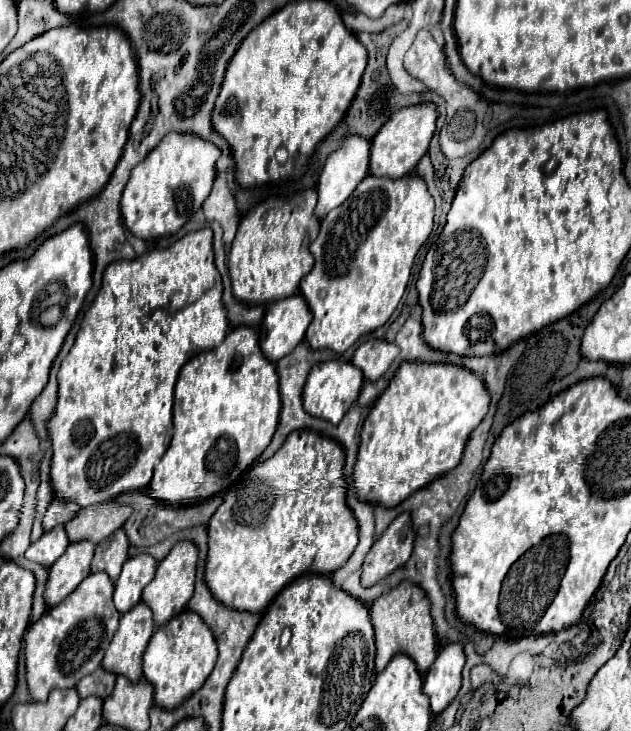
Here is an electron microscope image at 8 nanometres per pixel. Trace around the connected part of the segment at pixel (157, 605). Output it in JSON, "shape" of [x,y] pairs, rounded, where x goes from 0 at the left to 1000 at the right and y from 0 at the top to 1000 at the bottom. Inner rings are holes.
{"shape":[[[282,741],[269,758],[250,772],[244,793],[228,804],[225,824],[238,829],[244,840],[244,854],[257,856],[269,851],[282,837],[288,837],[307,813],[307,788],[311,788],[311,769],[314,769],[314,750],[304,741]]]}

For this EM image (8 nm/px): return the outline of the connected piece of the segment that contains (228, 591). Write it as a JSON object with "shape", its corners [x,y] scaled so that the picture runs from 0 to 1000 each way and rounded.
{"shape":[[[466,588],[460,591],[460,596],[453,599],[450,610],[422,632],[403,635],[355,679],[355,687],[345,692],[345,698],[339,700],[339,706],[330,714],[330,761],[326,761],[326,774],[323,774],[323,791],[326,799],[333,804],[333,810],[339,813],[339,818],[352,826],[358,826],[358,832],[371,832],[371,834],[387,834],[387,837],[399,837],[399,840],[412,840],[415,834],[422,834],[422,829],[434,821],[434,815],[456,799],[463,796],[469,788],[482,785],[482,782],[501,782],[501,785],[526,785],[536,777],[542,777],[552,763],[558,761],[564,744],[567,744],[567,717],[561,703],[555,700],[555,695],[548,692],[548,659],[545,659],[545,616],[532,602],[523,602],[513,594],[504,594],[498,588]]]}

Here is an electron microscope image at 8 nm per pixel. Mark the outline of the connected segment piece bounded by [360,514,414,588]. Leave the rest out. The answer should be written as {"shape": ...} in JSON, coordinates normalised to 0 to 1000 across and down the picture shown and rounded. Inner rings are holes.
{"shape":[[[634,703],[593,741],[574,772],[574,802],[593,802],[643,772],[656,750],[656,725],[647,703]]]}

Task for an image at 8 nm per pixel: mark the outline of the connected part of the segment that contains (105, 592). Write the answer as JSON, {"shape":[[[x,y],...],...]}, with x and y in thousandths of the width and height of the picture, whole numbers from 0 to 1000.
{"shape":[[[168,782],[143,785],[105,821],[76,832],[67,845],[44,859],[38,870],[38,897],[44,944],[54,960],[73,960],[82,941],[117,941],[133,925],[158,911],[190,848],[190,837],[177,824],[177,810],[181,799]]]}

